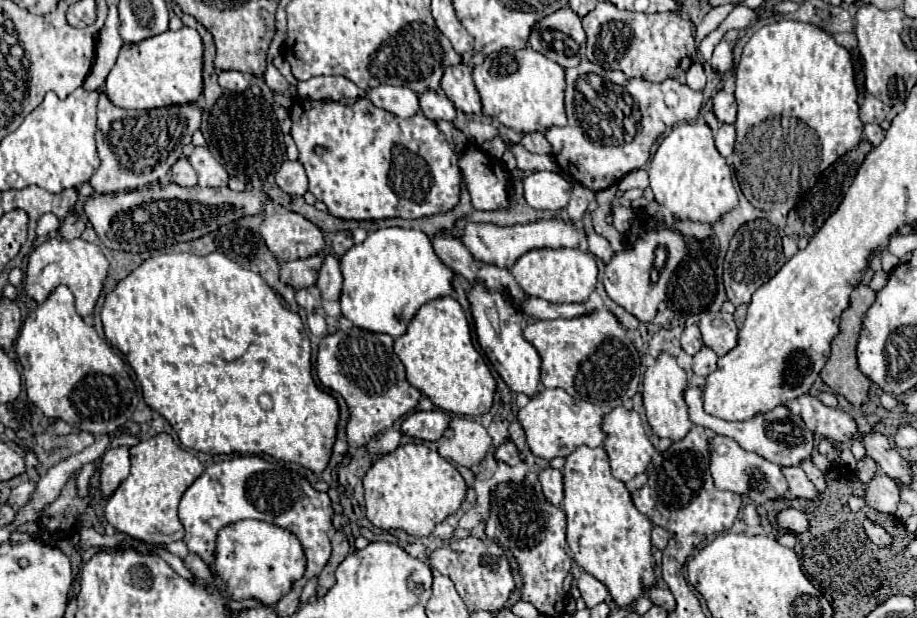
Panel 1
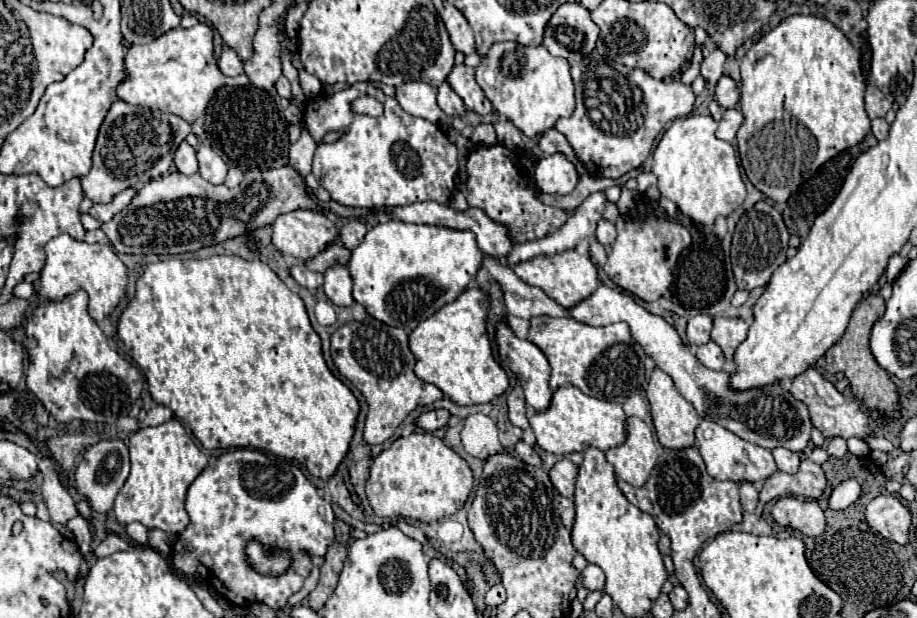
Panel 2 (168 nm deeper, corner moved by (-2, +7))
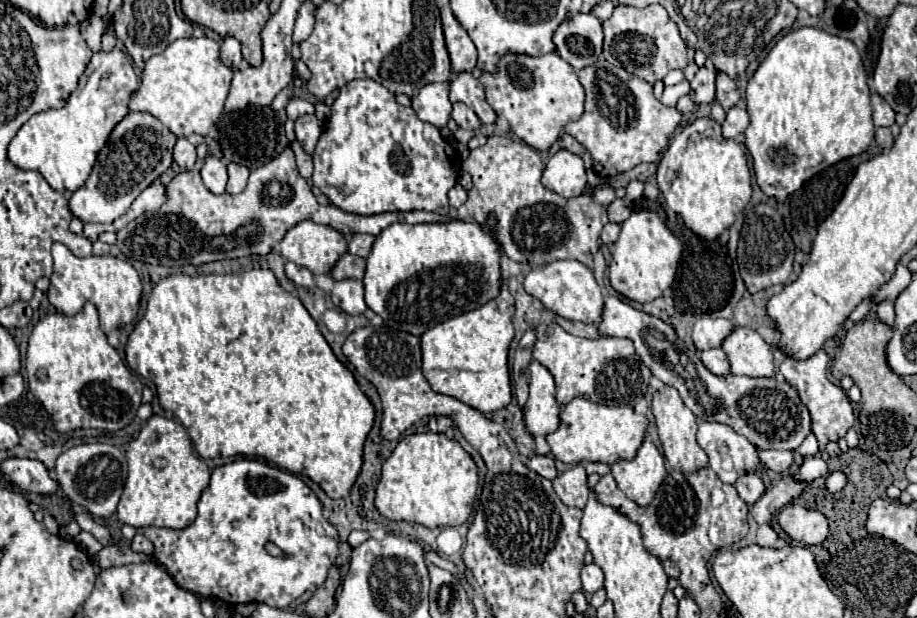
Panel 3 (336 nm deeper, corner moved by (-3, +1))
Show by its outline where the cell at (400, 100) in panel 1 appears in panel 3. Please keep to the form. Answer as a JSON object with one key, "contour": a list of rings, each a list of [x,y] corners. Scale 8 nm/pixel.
{"contour":[[[434,83],[434,85],[424,85],[418,95],[412,97],[412,109],[416,115],[426,121],[436,125],[438,129],[444,127],[450,119],[450,109],[452,103],[448,99],[448,89],[450,83]]]}

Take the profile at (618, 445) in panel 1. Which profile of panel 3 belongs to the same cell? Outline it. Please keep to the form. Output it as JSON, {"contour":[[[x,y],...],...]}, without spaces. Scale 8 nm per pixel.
{"contour":[[[646,437],[632,461],[618,461],[612,465],[612,475],[628,499],[646,507],[668,473],[662,453]]]}

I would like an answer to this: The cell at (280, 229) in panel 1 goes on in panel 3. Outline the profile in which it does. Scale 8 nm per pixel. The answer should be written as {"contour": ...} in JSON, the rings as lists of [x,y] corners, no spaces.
{"contour":[[[300,221],[280,243],[280,255],[284,259],[308,267],[314,275],[328,275],[346,251],[348,241],[342,233],[314,221]]]}

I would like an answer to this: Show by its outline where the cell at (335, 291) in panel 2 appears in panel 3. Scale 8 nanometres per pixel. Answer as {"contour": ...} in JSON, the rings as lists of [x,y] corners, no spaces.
{"contour":[[[342,279],[334,283],[332,303],[348,315],[362,315],[368,305],[364,301],[364,285],[356,279]]]}

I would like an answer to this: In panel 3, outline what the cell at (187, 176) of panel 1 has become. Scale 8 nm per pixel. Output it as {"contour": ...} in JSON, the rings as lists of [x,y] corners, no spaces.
{"contour":[[[178,137],[176,145],[174,145],[174,161],[182,169],[194,169],[194,165],[196,165],[196,147],[186,137]]]}

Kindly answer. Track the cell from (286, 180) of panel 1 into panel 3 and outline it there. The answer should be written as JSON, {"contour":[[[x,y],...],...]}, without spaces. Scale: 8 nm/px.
{"contour":[[[300,115],[296,119],[296,139],[298,143],[302,143],[306,153],[314,153],[320,133],[322,133],[322,121],[318,121],[316,115]]]}

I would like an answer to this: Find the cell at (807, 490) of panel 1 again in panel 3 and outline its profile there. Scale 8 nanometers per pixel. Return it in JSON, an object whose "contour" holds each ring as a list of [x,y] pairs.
{"contour":[[[764,449],[764,451],[758,451],[758,457],[760,457],[760,461],[768,467],[768,469],[772,469],[772,471],[776,471],[776,473],[782,473],[782,471],[786,471],[790,465],[792,465],[792,451],[776,451],[776,449]]]}

